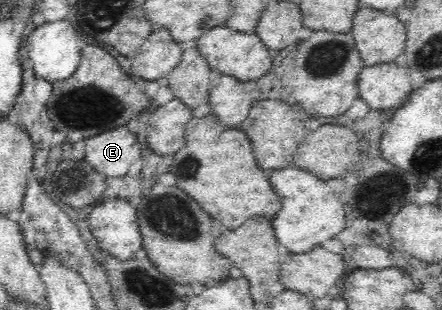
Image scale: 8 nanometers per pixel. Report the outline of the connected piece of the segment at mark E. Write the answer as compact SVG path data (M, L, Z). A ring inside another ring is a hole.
M126 125L101 132L84 141L84 160L88 161L96 169L96 172L106 177L124 176L130 170L132 163L135 163L142 156L142 147L136 133L130 132Z

